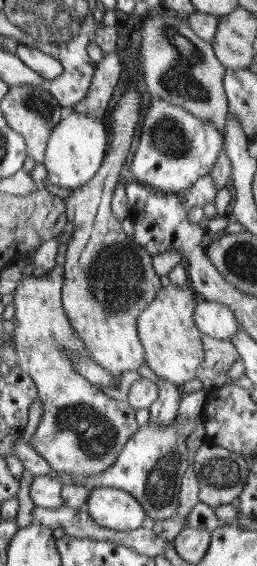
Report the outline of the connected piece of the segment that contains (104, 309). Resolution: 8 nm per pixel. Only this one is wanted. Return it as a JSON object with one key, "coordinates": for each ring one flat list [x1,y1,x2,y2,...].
{"coordinates":[[137,48,125,50,124,64,128,68,128,78,131,78,130,90,127,90,119,101,114,101,107,114,111,144,108,146,103,163,97,173,81,187,72,192,69,198,65,199,65,213,69,221,69,226,73,227,74,233,65,253,64,280,62,287,62,302,67,317,69,317,74,332,83,340,87,346,90,356,97,360,101,367,108,369,112,373,114,383,113,388,120,385,121,372,137,370,142,362,146,361,146,353,142,346,137,331,137,320,139,314,153,301,157,292,162,288,161,280,152,266,152,255,144,247,137,245,128,237,121,228,121,221,112,213,111,202,113,191,119,179,119,173,123,169,123,164,131,141,139,123,139,115,143,113,143,103,141,102,141,92,137,90,137,76,140,73,140,66,143,71,143,58]]}

